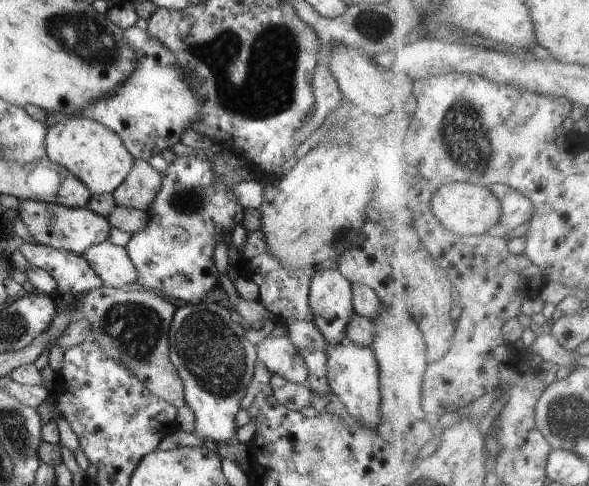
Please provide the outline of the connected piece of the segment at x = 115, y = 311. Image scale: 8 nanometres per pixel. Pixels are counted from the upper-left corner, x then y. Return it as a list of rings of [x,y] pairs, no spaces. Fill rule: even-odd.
[[[101,285],[74,297],[77,309],[74,320],[89,321],[91,341],[95,341],[105,355],[118,361],[133,377],[137,377],[155,397],[175,408],[182,407],[184,384],[169,360],[169,329],[177,307],[163,297],[149,291],[123,291]]]

